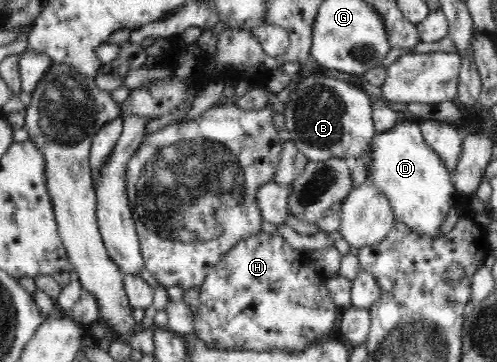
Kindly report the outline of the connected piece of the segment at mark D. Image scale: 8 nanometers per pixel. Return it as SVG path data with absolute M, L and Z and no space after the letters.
M403 121L383 133L375 133L367 151L371 154L368 183L387 196L395 219L407 224L413 233L425 240L440 239L441 227L457 191L453 173L449 172L443 158L427 145L419 124Z

